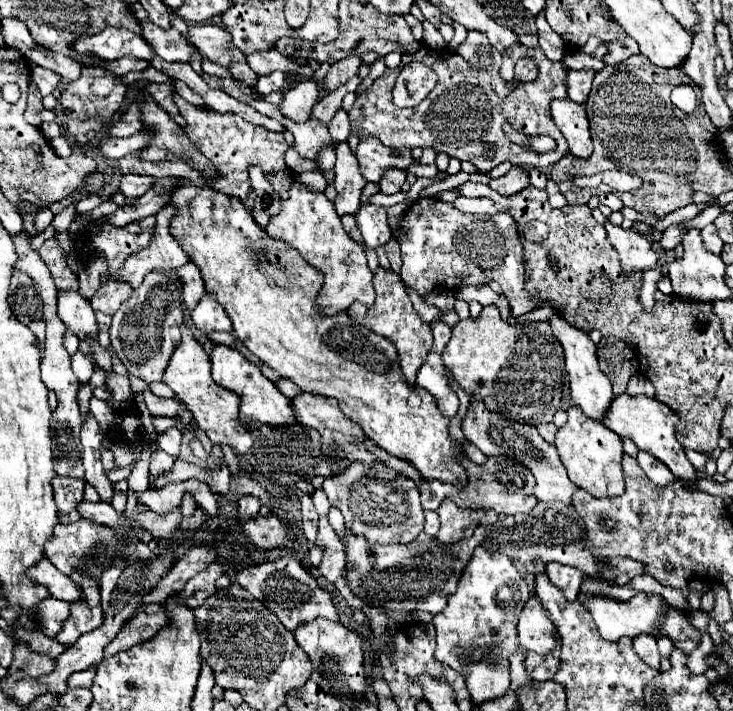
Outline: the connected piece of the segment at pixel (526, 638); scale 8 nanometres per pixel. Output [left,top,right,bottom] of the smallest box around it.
[516,597,556,655]

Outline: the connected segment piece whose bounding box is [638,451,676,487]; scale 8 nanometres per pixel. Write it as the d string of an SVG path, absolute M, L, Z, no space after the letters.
M640 451L638 453L638 463L640 467L644 469L644 473L648 475L650 481L654 481L656 485L664 487L664 485L670 485L676 477L674 473L664 465L664 463L658 463L658 459L654 459L654 455L646 453L646 451Z

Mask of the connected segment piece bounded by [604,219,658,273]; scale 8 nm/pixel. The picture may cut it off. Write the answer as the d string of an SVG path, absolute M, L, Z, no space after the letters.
M608 219L604 221L604 229L606 229L608 239L612 241L614 249L618 251L626 273L632 273L634 269L648 269L658 263L652 243L638 231L622 229L620 225L612 225Z

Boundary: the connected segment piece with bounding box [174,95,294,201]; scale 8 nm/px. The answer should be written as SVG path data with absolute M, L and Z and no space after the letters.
M180 95L174 97L180 115L186 119L187 125L184 129L186 135L192 145L206 155L222 173L222 179L218 179L214 183L216 189L226 191L230 195L236 195L238 199L246 199L248 191L250 191L250 179L248 179L248 167L256 165L262 169L262 173L266 175L266 179L272 183L272 187L276 189L276 193L280 193L282 199L286 199L290 183L294 181L294 173L286 167L284 163L284 153L288 149L288 143L284 139L282 133L272 133L266 131L264 127L252 125L248 121L244 121L240 115L234 113L216 113L210 109L198 109L190 103L186 103Z

